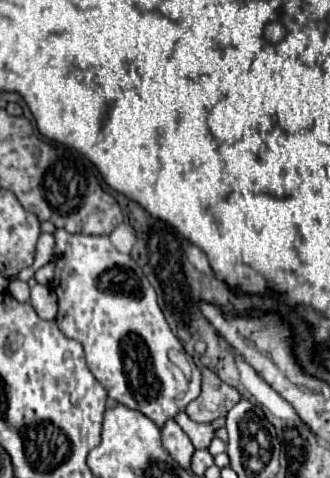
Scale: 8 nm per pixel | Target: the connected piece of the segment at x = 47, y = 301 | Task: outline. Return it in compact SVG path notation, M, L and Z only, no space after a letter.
M36 284L30 294L30 304L34 306L36 314L44 320L54 320L56 310L58 310L58 298L50 286Z

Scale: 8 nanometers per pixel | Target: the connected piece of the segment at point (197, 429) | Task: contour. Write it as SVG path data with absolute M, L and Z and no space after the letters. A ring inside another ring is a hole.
M178 412L174 420L176 420L176 422L180 424L180 428L188 434L188 438L192 440L192 444L194 444L196 448L208 448L208 446L210 446L210 440L214 438L214 430L216 430L218 426L224 426L224 420L222 420L222 418L214 420L212 424L196 424L196 422L192 422L184 412Z

